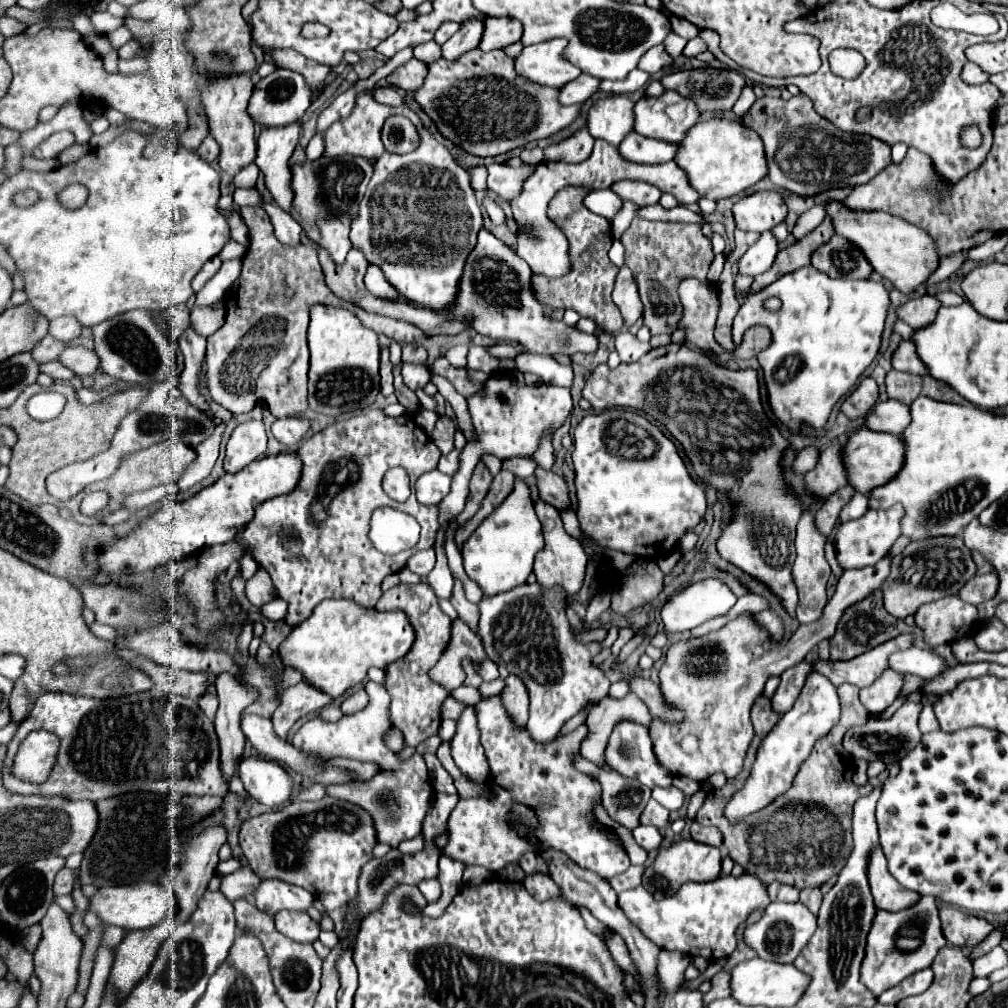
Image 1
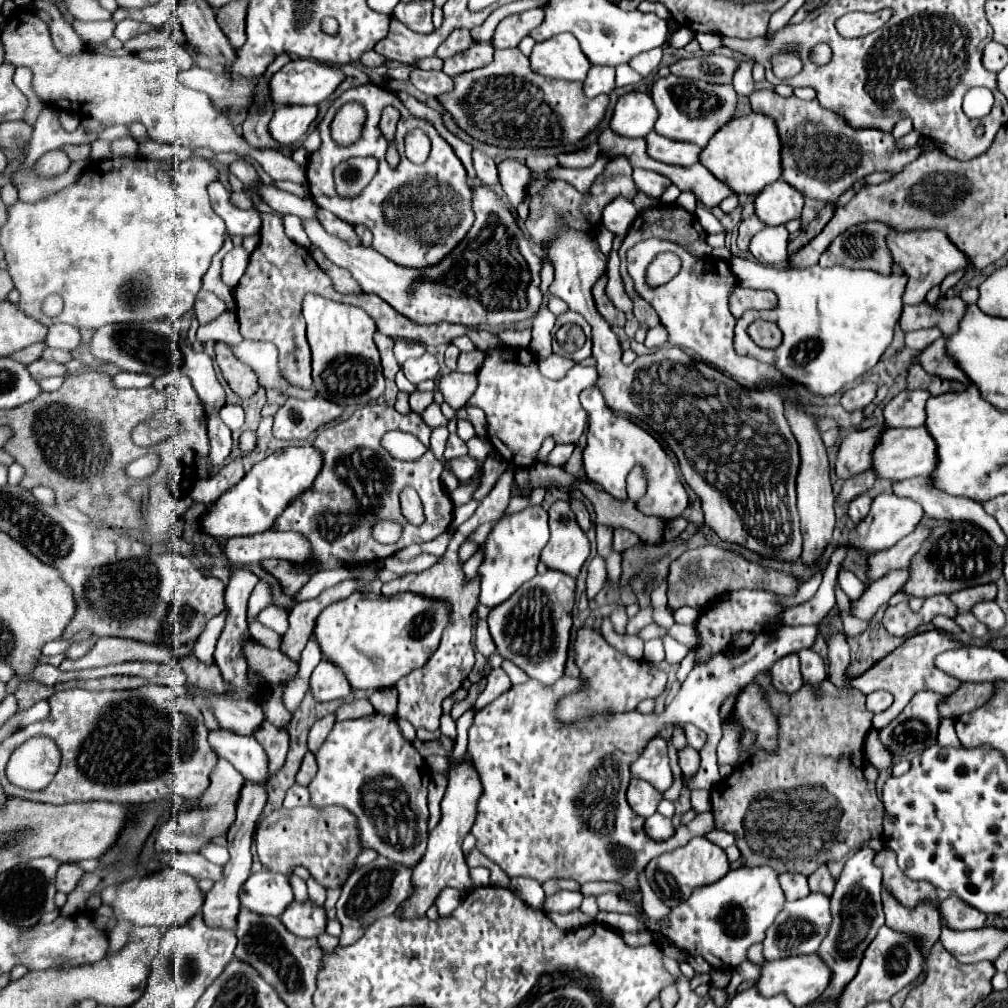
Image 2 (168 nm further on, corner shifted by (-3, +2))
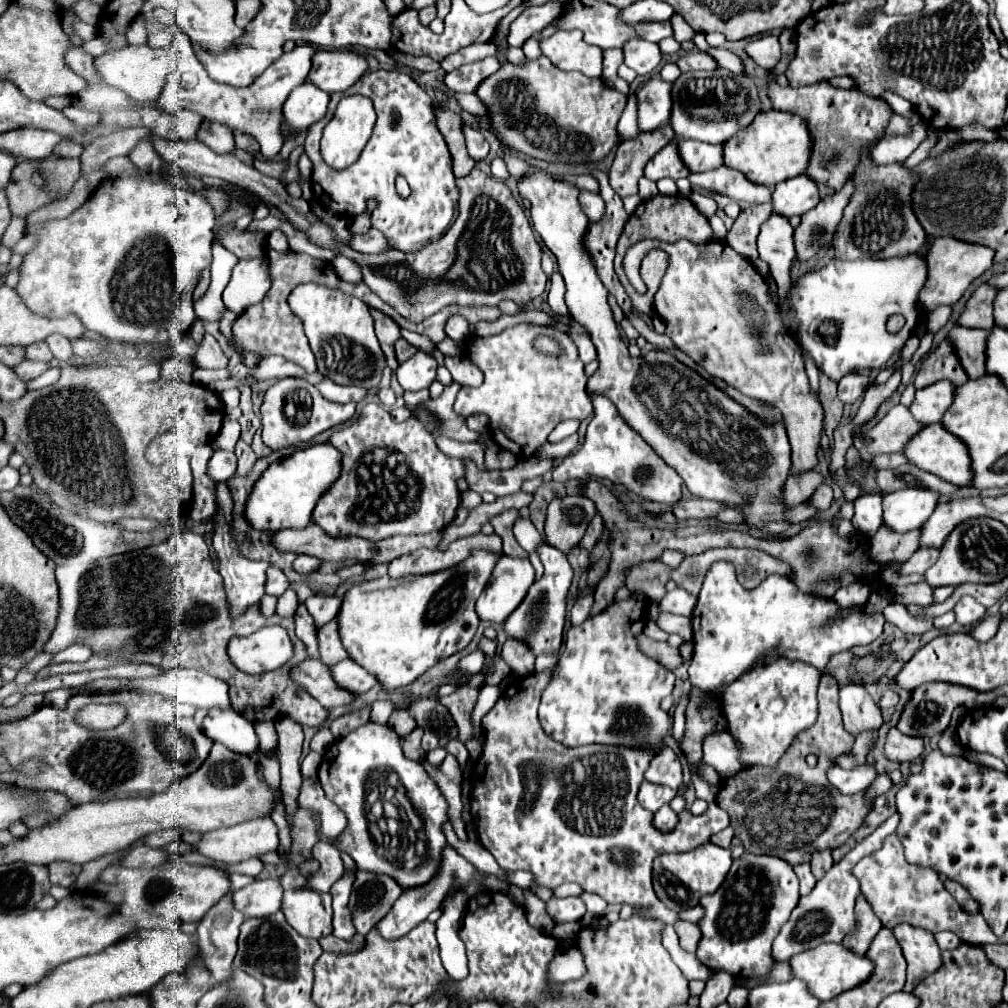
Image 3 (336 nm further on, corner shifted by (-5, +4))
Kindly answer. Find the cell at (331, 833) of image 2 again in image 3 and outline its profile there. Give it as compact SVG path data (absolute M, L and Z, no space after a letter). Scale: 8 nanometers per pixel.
M259 818L259 820L249 820L231 828L217 828L211 832L205 832L199 842L191 844L193 852L199 852L211 860L219 862L241 862L253 856L259 856L263 852L275 852L279 848L279 838L277 838L277 826L271 818Z

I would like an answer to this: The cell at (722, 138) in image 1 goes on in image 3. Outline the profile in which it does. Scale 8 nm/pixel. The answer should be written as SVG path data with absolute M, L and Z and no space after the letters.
M759 112L749 128L743 128L723 144L723 158L725 166L743 172L751 182L763 186L775 186L783 180L805 174L811 158L811 134L807 122L793 112Z

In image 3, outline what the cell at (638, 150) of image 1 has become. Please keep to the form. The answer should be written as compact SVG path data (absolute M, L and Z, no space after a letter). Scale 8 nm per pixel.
M685 140L679 142L679 154L691 172L707 172L723 166L723 146Z

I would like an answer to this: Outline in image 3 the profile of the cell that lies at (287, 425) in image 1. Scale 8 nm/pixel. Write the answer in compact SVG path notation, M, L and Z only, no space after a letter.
M281 378L275 384L271 384L263 394L263 406L261 406L263 444L269 446L271 450L281 450L285 446L295 446L299 442L307 442L333 426L349 422L353 418L353 414L355 414L353 402L349 402L349 404L329 402L307 380Z

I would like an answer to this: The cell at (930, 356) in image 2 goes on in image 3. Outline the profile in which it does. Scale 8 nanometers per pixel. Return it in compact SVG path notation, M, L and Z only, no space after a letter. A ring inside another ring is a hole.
M955 326L949 334L955 352L967 372L967 376L971 380L975 380L977 376L985 376L985 346L987 346L987 338L989 332L987 330L971 330L971 328L963 328L963 326ZM977 350L979 350L979 374L977 374Z

